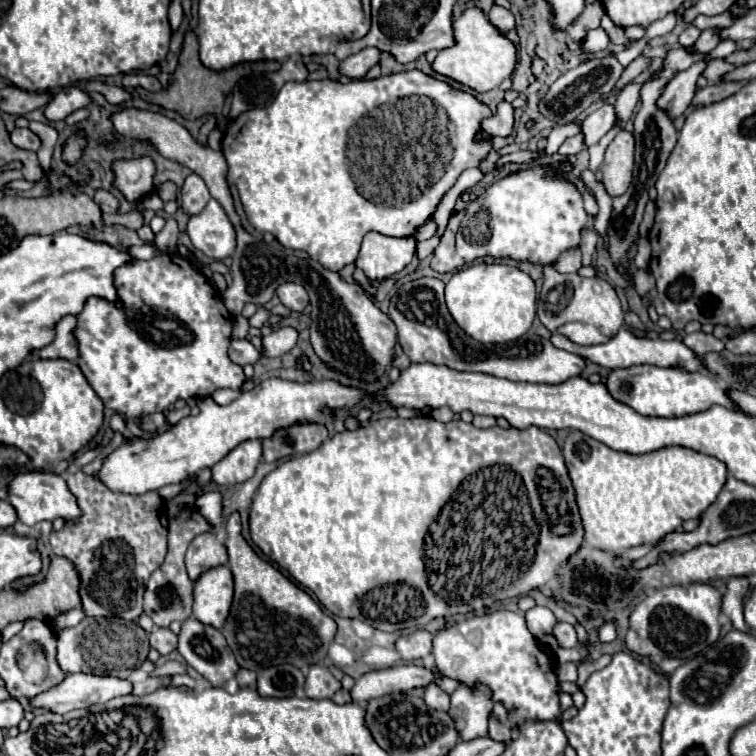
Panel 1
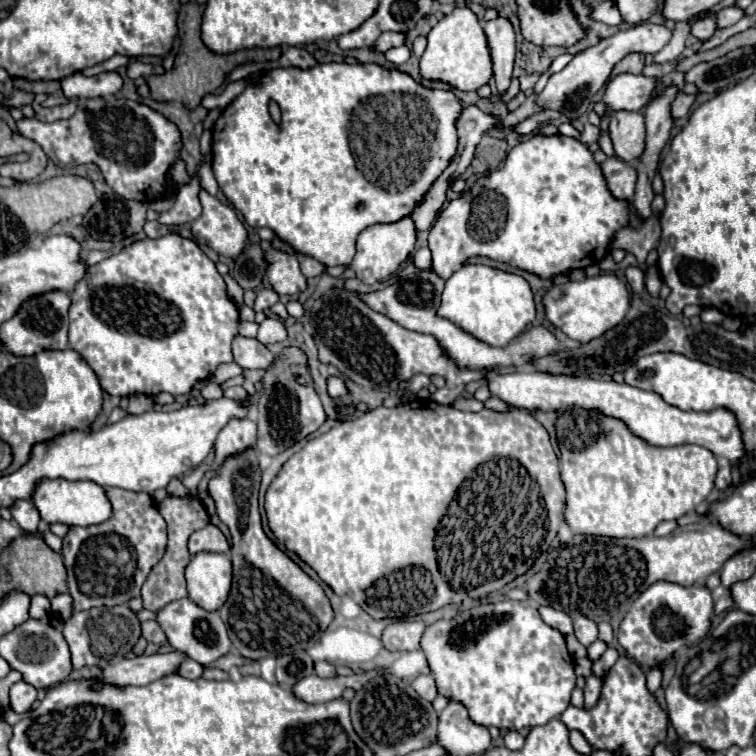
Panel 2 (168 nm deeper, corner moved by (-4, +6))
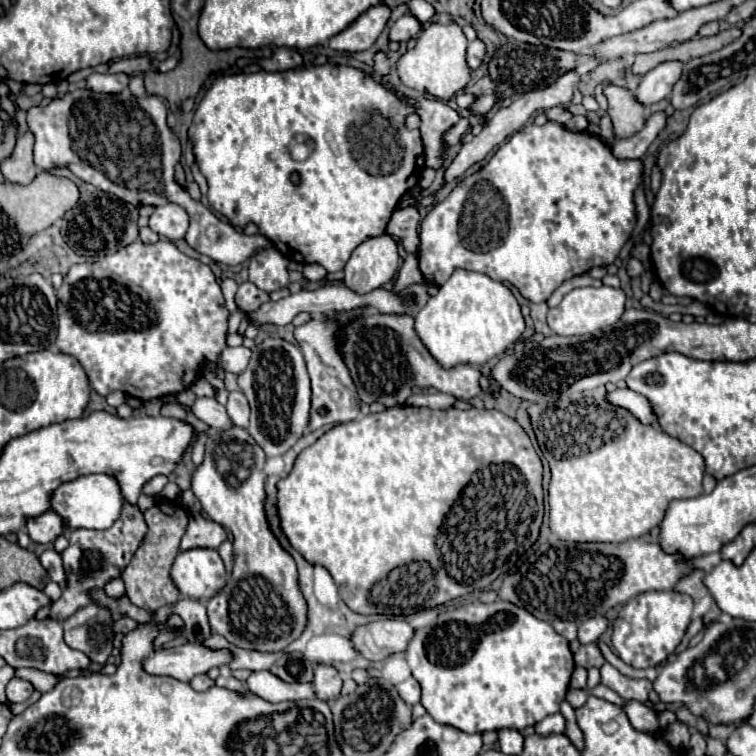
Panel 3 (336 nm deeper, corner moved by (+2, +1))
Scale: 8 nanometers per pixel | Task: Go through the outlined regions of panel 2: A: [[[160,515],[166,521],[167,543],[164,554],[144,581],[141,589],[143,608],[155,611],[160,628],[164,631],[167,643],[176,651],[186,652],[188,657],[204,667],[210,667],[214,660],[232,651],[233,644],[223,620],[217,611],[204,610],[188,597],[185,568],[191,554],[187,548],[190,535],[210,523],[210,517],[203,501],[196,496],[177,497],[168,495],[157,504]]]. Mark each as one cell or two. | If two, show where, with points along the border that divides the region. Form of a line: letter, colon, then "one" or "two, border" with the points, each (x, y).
A: two, border (187, 597), (180, 597), (169, 601), (155, 611)

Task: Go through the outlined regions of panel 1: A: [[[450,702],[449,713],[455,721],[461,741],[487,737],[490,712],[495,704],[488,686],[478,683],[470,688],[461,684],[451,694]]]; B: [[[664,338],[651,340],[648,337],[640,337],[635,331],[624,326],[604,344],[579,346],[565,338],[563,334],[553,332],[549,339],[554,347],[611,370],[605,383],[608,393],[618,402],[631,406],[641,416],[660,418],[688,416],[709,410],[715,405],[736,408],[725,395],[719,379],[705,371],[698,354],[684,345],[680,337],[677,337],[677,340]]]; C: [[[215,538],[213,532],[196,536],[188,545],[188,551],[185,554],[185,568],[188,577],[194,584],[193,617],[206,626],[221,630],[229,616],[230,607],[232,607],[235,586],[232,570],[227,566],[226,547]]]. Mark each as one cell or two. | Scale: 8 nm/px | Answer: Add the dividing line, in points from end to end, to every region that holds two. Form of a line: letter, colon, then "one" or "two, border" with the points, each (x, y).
A: one
B: two, border (611, 370), (618, 367), (650, 363), (662, 367), (678, 366), (688, 371), (704, 371)
C: two, border (226, 565), (218, 565), (205, 570), (193, 583)

